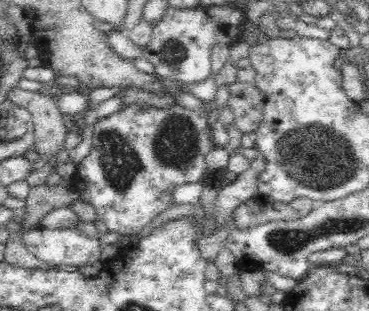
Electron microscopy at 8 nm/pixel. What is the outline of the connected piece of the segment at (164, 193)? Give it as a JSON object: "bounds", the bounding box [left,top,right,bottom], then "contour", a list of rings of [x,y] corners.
{"bounds":[70,101,216,236],"contour":[[[177,101],[173,106],[165,108],[157,108],[137,102],[133,103],[133,105],[121,108],[117,113],[113,113],[113,115],[109,115],[109,117],[103,117],[94,123],[95,134],[93,135],[93,148],[89,155],[85,156],[85,158],[81,159],[81,162],[77,164],[77,171],[73,177],[70,178],[70,181],[79,194],[80,199],[93,205],[97,219],[105,223],[109,233],[117,233],[121,236],[139,234],[142,227],[149,225],[157,215],[175,205],[173,192],[176,187],[189,183],[199,183],[203,185],[206,177],[209,177],[211,174],[216,175],[215,173],[208,173],[208,164],[206,163],[207,154],[216,148],[214,144],[215,138],[212,132],[213,127],[208,124],[209,116],[209,112],[205,112],[203,108],[199,110],[189,110],[177,103]]]}

